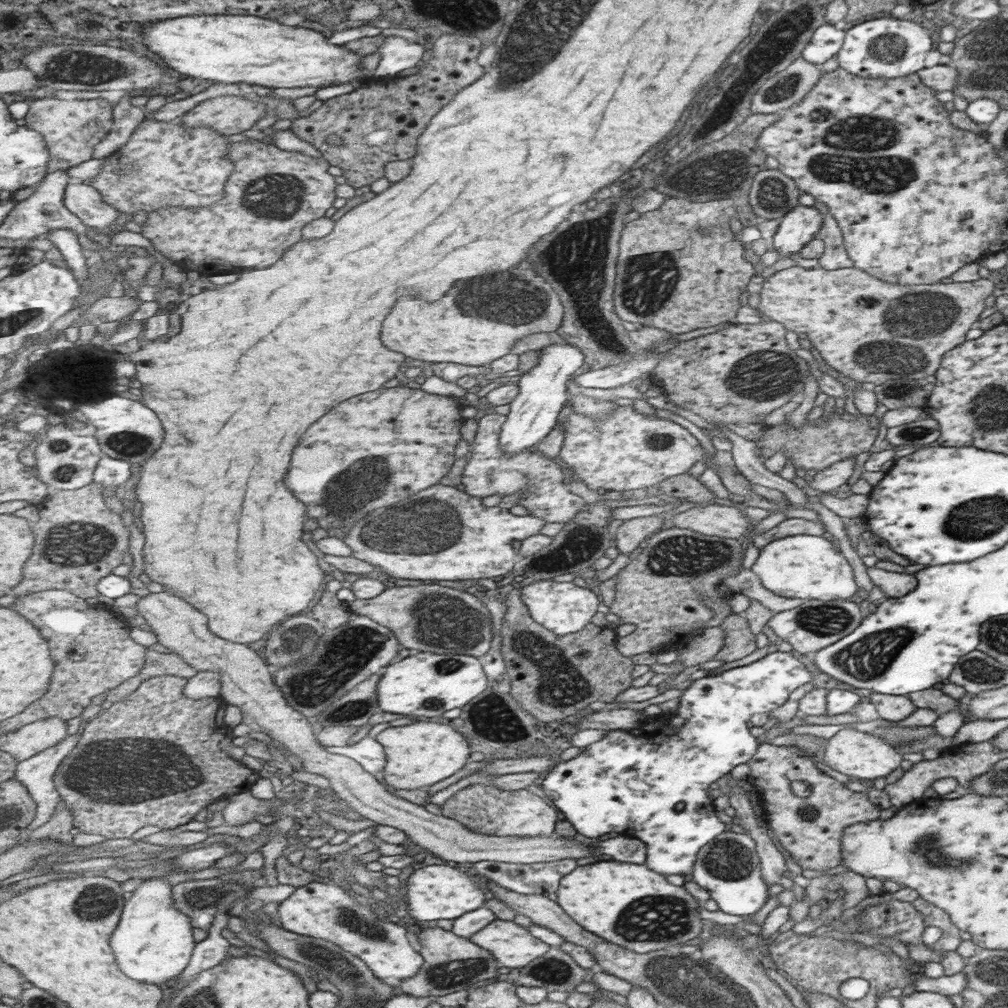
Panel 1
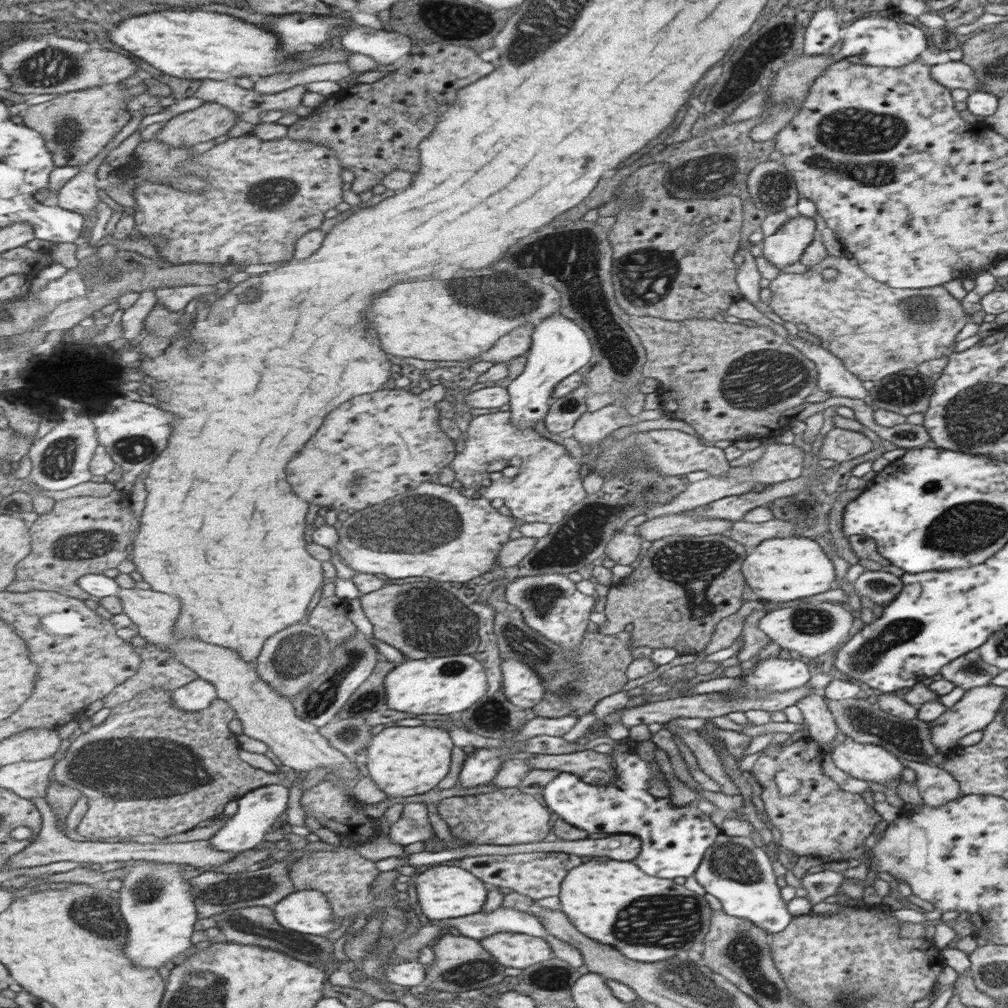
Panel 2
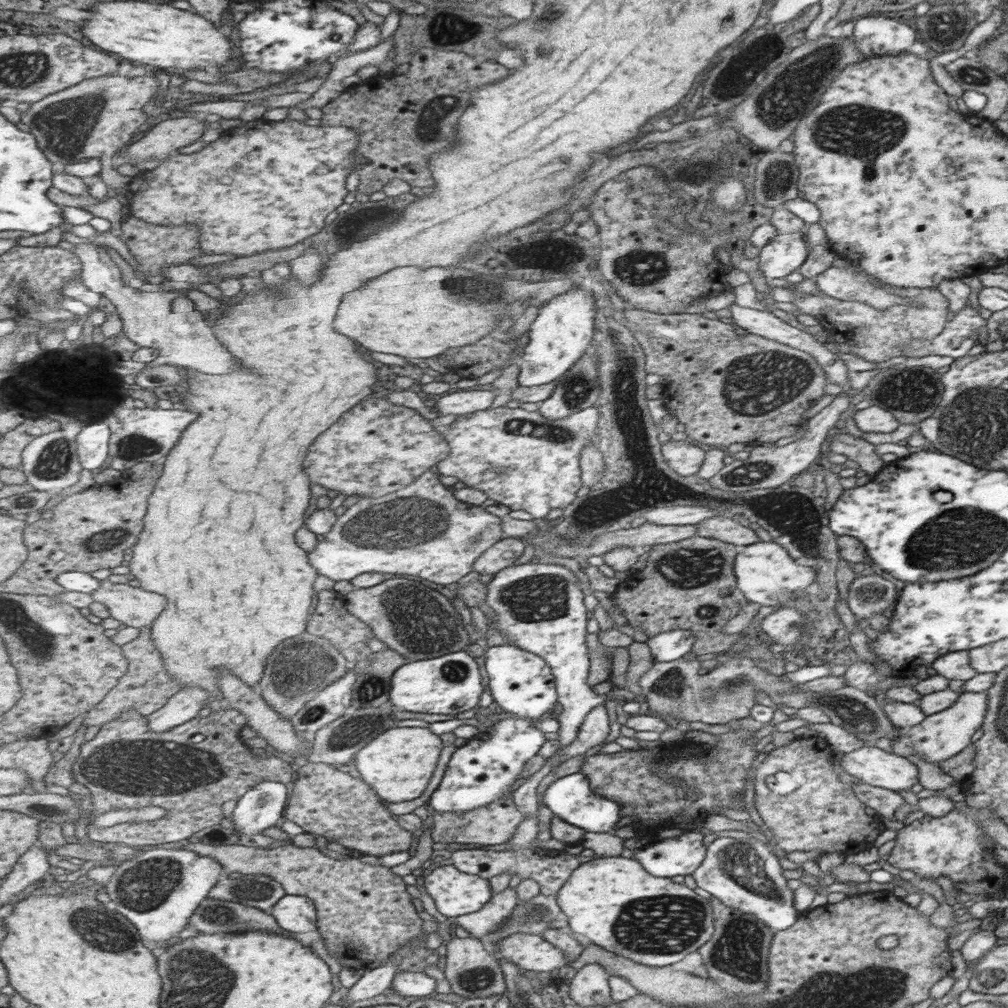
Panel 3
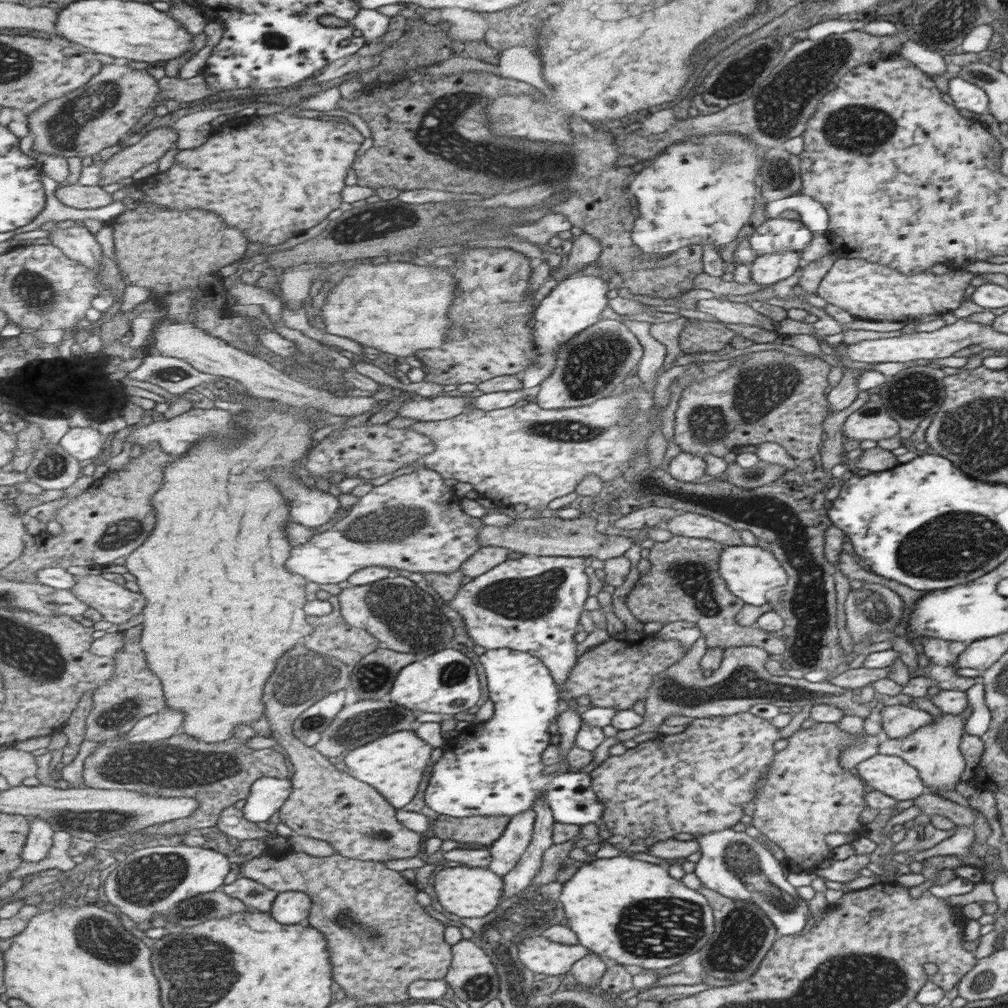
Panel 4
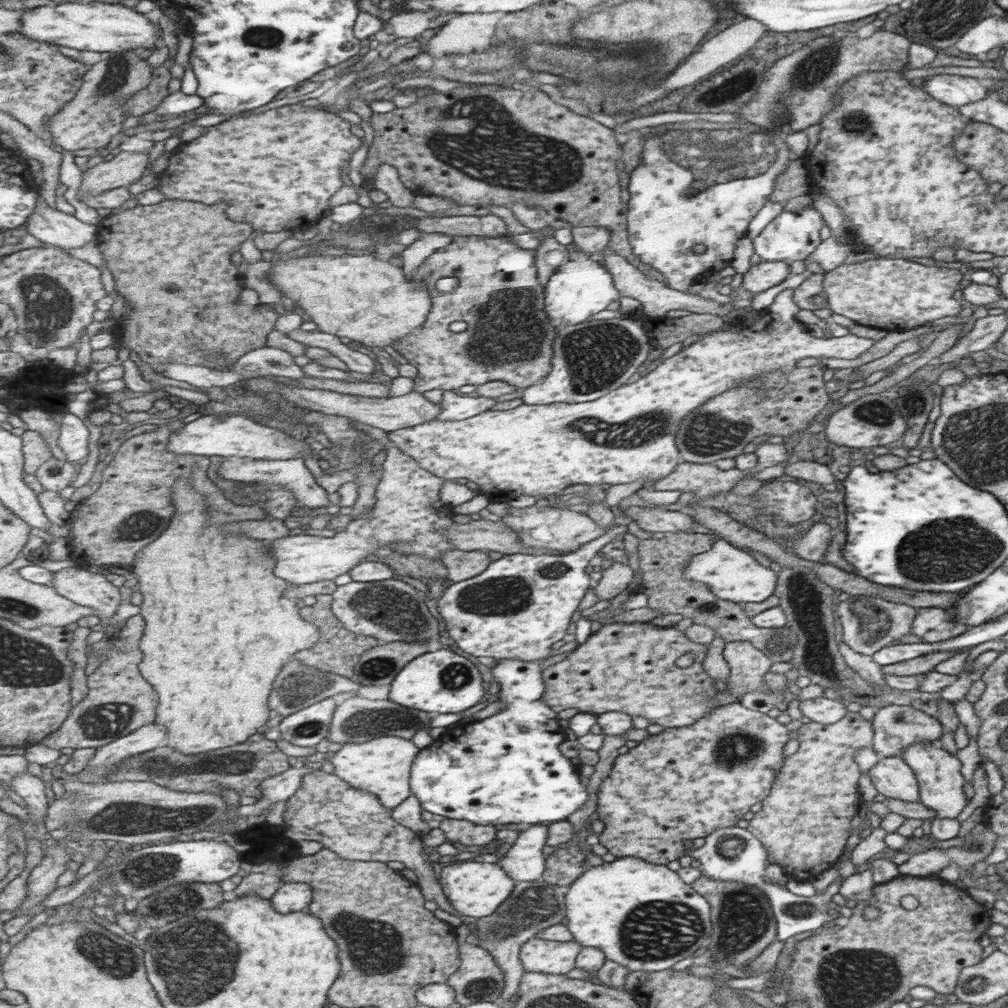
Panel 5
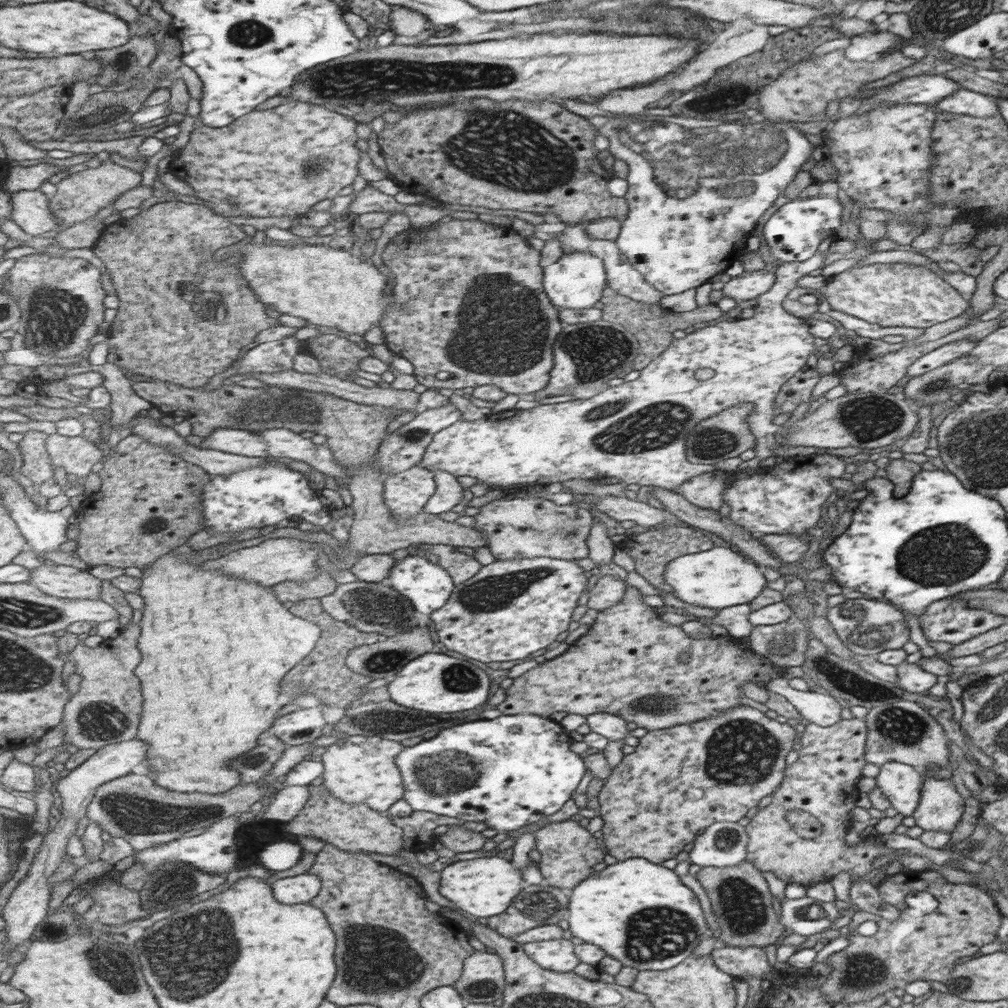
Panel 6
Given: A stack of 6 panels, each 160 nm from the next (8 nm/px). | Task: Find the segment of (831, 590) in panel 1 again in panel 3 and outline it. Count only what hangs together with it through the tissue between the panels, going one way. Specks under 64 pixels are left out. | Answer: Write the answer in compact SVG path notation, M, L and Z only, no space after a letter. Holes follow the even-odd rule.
M758 541L741 549L741 553L736 554L733 572L738 588L750 603L772 607L777 605L777 594L789 592L795 595L804 592L816 578L816 570L813 567L797 564L781 545L773 544L771 541Z

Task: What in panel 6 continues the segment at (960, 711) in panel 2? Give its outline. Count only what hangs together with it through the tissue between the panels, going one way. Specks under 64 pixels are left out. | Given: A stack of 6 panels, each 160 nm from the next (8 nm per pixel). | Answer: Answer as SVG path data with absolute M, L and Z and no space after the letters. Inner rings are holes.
M922 776L919 802L910 814L915 825L925 830L951 830L963 812L963 798L949 779Z

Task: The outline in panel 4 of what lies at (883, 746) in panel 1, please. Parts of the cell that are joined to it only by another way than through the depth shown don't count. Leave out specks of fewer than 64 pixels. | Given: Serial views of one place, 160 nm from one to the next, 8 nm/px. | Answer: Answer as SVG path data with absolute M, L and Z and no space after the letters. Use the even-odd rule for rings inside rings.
M876 753L859 762L853 770L871 789L898 801L914 799L925 792L917 770L897 756Z

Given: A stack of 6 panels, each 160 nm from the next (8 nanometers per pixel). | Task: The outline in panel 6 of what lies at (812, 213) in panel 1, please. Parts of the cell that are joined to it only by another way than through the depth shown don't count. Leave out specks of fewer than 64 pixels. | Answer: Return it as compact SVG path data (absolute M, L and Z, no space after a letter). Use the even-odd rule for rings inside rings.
M767 268L743 271L740 275L731 277L720 291L725 297L751 304L756 297L773 286L774 280L773 270L767 270Z

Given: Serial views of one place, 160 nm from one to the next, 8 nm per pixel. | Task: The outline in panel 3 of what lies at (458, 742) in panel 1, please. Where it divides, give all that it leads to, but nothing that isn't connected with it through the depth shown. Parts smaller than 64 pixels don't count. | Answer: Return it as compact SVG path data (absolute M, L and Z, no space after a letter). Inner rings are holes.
M385 718L383 730L386 731L362 748L351 764L358 770L361 778L389 803L415 800L415 798L423 796L433 778L444 749L443 740L435 732L429 730L429 727L396 726L397 720Z

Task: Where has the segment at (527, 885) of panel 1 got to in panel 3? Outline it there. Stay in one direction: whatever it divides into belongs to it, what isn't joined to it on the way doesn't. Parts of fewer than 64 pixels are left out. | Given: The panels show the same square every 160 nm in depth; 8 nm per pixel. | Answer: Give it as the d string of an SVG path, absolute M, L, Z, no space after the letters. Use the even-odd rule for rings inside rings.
M526 848L516 851L490 851L484 849L463 849L457 850L451 855L452 864L461 872L483 878L489 881L489 878L497 877L502 872L508 872L514 881L531 879L539 885L539 893L542 895L556 895L559 888L569 878L571 870L579 866L578 856L569 855L564 850L556 851L540 848Z

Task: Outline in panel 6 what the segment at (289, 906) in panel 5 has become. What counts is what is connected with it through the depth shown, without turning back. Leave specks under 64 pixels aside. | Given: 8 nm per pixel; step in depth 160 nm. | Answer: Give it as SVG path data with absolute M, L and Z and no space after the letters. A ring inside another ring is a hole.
M308 872L301 876L283 878L274 882L272 888L277 900L283 904L311 903L322 890L321 877L311 875Z

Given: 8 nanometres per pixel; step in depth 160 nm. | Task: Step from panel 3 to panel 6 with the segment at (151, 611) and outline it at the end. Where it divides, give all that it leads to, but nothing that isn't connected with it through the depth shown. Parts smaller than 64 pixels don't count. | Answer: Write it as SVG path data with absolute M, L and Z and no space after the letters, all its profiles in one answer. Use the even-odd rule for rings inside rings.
M44 563L32 571L35 586L43 592L65 599L99 599L103 590L101 579L75 566Z

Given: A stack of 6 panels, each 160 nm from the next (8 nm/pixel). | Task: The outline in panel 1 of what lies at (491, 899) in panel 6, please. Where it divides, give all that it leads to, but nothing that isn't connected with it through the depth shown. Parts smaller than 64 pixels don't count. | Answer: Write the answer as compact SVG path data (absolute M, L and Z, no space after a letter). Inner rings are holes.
M427 864L425 867L416 869L409 877L406 896L409 903L410 923L421 924L423 921L441 919L454 922L467 912L482 907L488 894L481 885L477 886L475 882L469 880L465 869L445 864Z

